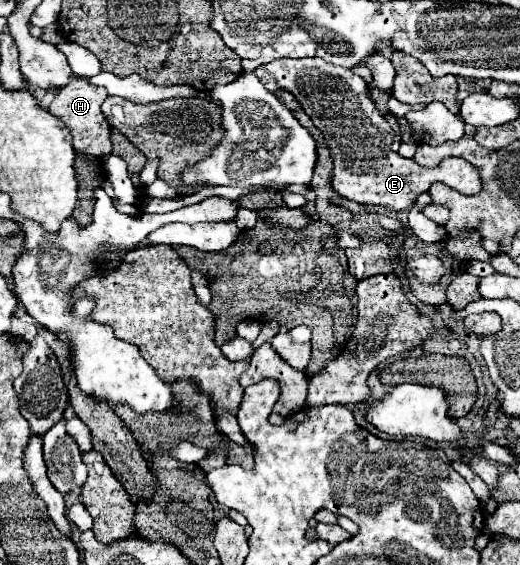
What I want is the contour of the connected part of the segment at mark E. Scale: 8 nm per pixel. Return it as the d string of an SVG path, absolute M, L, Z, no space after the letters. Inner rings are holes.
M279 59L265 65L275 75L277 85L295 95L315 127L325 135L335 161L331 185L347 199L357 203L387 205L393 211L407 209L419 193L429 191L435 181L449 185L449 159L435 169L421 167L415 159L405 159L391 151L393 129L385 115L367 97L367 83L349 69L335 67L323 59Z

